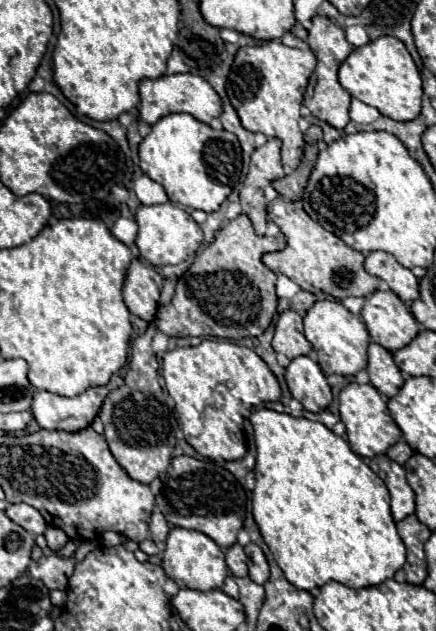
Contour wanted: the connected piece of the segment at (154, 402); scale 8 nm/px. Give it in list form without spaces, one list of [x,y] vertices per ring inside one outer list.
[[[151,323],[131,347],[131,361],[125,373],[125,383],[111,391],[101,405],[99,419],[105,425],[107,445],[117,459],[117,463],[127,471],[127,475],[141,483],[151,483],[157,475],[165,473],[173,459],[175,449],[175,415],[171,397],[159,387],[159,363],[151,349],[151,341],[157,327]]]

